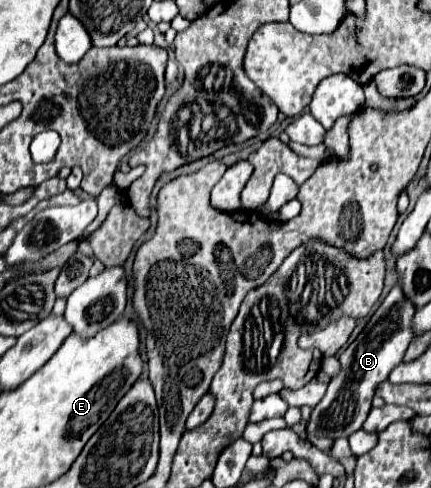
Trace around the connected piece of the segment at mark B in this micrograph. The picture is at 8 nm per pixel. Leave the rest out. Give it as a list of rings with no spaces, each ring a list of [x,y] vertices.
[[[398,285],[392,287],[388,297],[382,301],[382,305],[376,309],[376,313],[370,317],[362,333],[338,355],[342,363],[342,371],[338,377],[334,377],[328,385],[328,391],[324,399],[312,409],[310,421],[308,421],[308,433],[320,435],[320,437],[348,437],[354,431],[358,431],[372,407],[374,389],[380,381],[386,381],[388,373],[402,361],[404,351],[408,349],[412,341],[412,315],[414,305],[408,303],[402,289]]]

